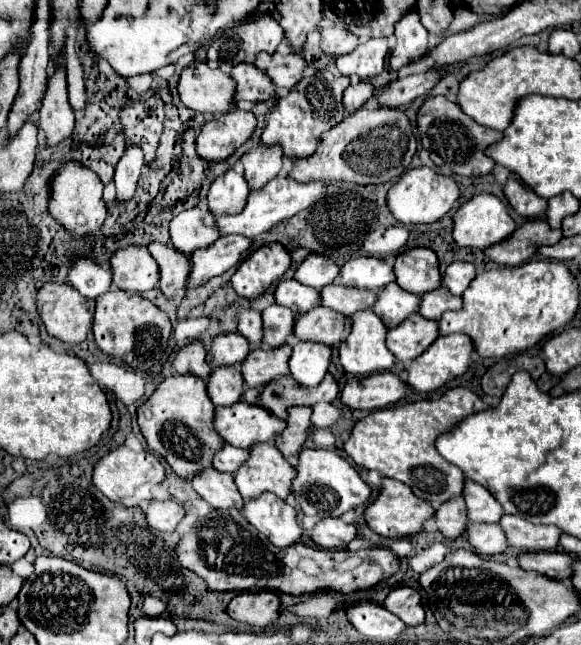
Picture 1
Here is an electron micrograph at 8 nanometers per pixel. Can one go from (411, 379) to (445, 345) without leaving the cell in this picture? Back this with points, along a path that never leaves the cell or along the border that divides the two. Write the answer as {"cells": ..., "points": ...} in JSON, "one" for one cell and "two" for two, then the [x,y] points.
{"cells":"one","points":[[431,368]]}

